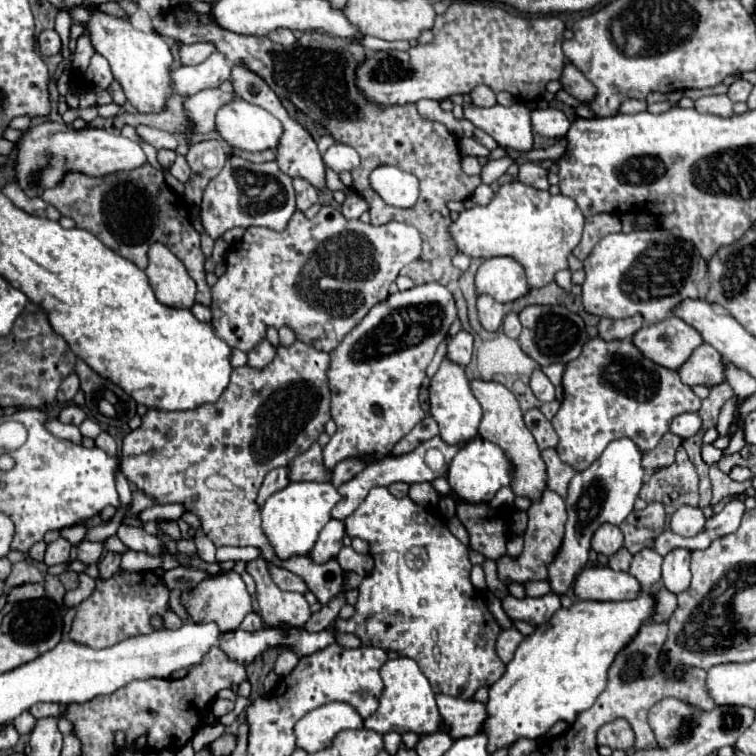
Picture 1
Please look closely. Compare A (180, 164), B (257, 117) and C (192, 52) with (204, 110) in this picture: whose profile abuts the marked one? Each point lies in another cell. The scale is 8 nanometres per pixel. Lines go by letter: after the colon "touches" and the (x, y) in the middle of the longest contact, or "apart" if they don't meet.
A: apart
B: touches (218, 109)
C: apart

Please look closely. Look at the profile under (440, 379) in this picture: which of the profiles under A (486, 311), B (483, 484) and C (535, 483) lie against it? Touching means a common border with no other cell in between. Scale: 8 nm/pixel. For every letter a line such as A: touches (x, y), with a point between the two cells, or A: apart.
A: apart
B: touches (470, 441)
C: touches (480, 406)

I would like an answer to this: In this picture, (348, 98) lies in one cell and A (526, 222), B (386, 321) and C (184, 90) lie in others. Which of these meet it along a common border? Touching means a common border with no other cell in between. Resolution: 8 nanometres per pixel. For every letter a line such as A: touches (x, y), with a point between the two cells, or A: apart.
A: touches (452, 238)
B: touches (432, 282)
C: touches (224, 56)

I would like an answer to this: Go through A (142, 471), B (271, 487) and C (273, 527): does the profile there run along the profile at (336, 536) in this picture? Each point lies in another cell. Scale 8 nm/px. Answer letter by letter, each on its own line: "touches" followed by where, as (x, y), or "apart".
A: touches (319, 563)
B: apart
C: touches (318, 535)

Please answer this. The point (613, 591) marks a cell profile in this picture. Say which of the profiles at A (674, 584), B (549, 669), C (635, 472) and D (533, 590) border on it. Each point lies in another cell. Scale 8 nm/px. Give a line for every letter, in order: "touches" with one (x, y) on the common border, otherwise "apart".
A: apart
B: touches (610, 600)
C: touches (578, 574)
D: apart

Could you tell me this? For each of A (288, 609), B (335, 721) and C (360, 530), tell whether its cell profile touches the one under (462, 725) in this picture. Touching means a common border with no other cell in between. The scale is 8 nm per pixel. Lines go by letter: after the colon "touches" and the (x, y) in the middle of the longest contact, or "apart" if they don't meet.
A: apart
B: apart
C: touches (454, 696)

